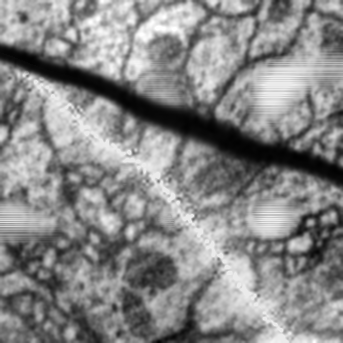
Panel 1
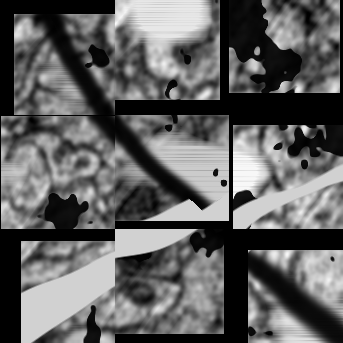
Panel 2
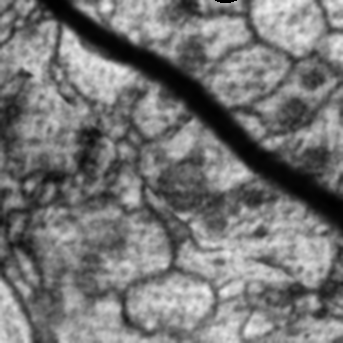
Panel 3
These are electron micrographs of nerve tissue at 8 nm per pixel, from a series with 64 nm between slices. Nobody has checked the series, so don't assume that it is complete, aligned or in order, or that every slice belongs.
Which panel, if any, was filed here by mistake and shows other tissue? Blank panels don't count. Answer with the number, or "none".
none

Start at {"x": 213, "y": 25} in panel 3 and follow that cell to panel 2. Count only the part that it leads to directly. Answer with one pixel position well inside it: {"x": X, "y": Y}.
{"x": 136, "y": 298}

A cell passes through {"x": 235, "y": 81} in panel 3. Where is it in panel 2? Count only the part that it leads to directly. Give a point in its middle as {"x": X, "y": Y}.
{"x": 110, "y": 300}

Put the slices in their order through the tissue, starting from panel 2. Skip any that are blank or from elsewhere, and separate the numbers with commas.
2, 1, 3

